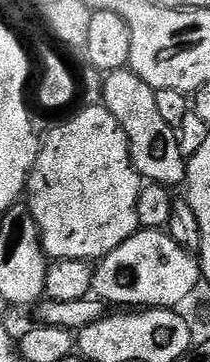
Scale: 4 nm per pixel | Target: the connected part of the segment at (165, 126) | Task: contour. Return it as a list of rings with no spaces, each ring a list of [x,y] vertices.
[[[118,69],[106,74],[103,80],[103,98],[101,104],[108,109],[121,123],[125,135],[129,139],[129,151],[131,162],[144,182],[153,185],[165,185],[168,187],[182,186],[187,180],[187,162],[181,147],[179,146],[179,134],[159,114],[155,90],[149,87],[139,76],[131,70]]]

